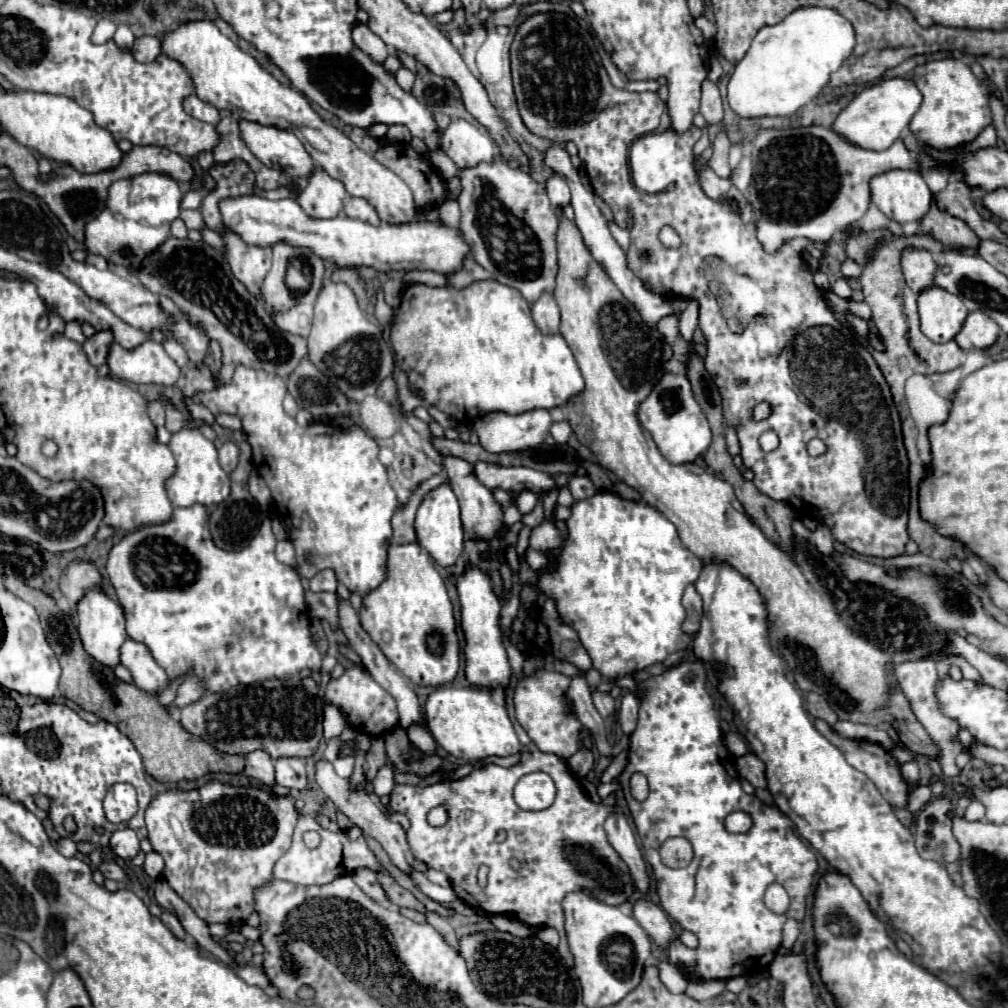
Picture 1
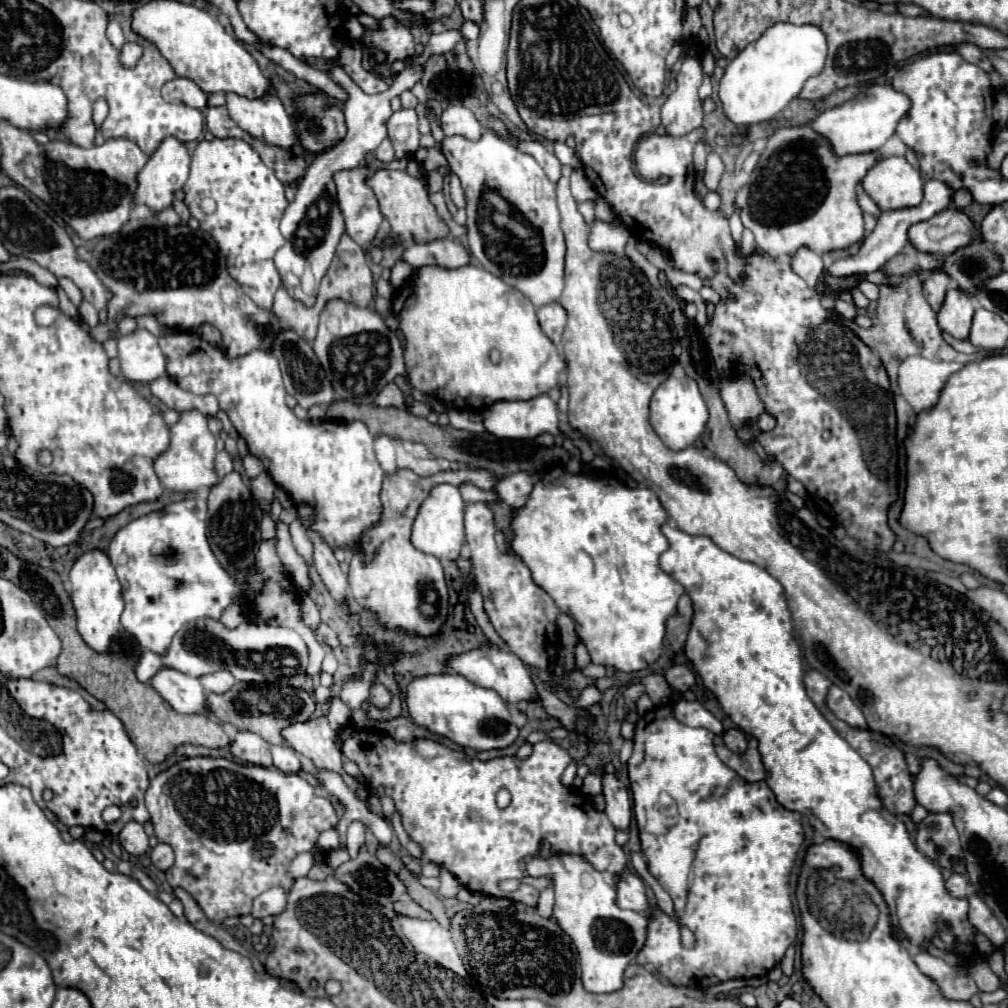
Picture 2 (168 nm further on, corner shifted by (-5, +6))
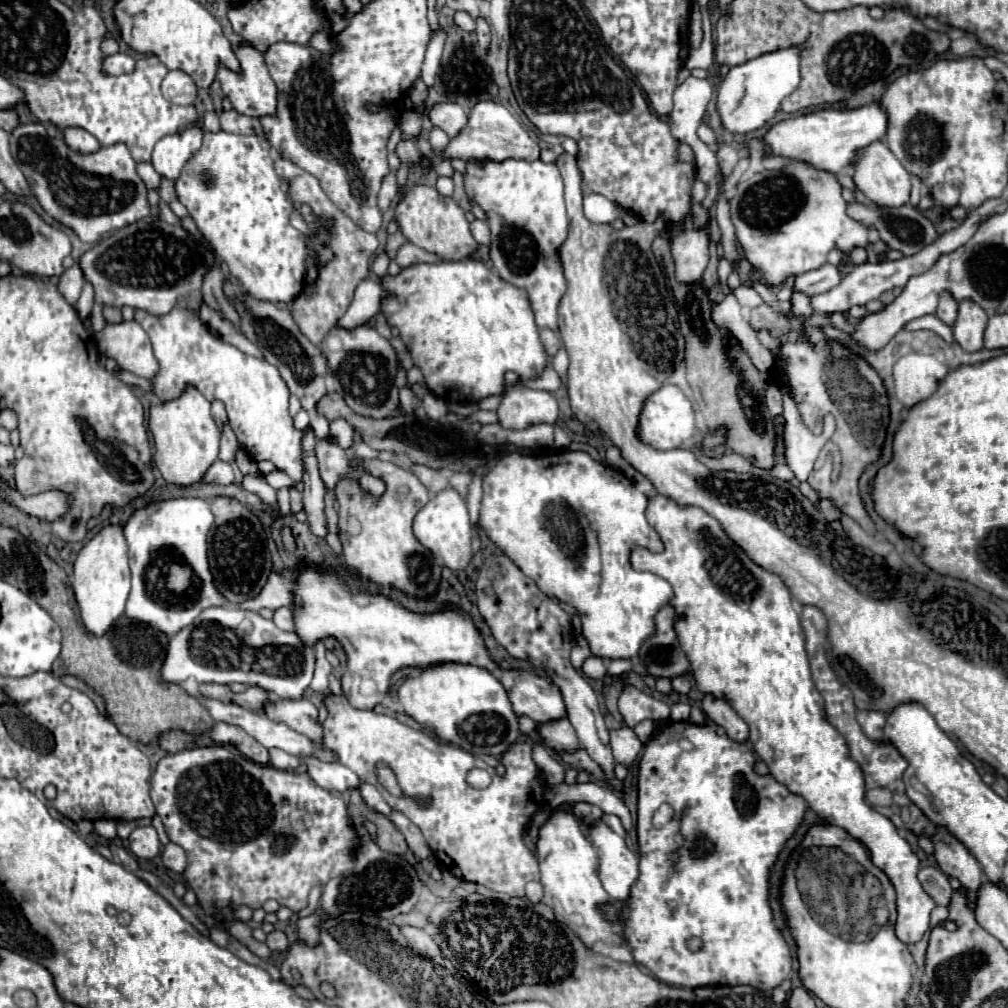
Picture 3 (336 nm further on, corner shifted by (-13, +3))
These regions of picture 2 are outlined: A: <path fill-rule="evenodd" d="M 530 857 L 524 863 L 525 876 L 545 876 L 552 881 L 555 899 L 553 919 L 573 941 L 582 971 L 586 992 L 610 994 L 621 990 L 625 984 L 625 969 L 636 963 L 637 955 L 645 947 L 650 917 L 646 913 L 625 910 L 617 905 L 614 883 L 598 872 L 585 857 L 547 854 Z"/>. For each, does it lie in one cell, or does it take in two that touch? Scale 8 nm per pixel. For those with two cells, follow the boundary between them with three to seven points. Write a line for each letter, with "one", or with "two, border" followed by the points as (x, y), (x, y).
A: one

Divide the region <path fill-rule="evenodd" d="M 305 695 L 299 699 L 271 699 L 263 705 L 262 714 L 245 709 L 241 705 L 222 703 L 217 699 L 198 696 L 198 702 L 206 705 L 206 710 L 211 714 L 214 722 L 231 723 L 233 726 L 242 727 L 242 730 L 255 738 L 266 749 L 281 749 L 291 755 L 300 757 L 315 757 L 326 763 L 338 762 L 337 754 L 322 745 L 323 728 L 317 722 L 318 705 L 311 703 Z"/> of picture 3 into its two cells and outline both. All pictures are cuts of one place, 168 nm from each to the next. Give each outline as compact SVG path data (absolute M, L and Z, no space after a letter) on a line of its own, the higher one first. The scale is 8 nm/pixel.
M305 695L299 699L271 699L263 705L262 714L272 721L283 722L294 731L306 735L316 743L322 743L323 728L317 722L318 705Z
M198 696L198 702L206 705L206 710L209 711L214 722L231 723L233 726L242 727L242 730L246 731L249 736L255 738L256 741L266 749L281 749L291 755L304 758L315 757L326 763L338 762L337 754L334 754L333 750L324 747L322 743L314 742L309 739L309 737L306 737L306 735L302 735L302 733L294 731L283 722L268 719L268 717L265 717L265 714L250 711L250 709L245 709L245 707L241 707L241 705L237 705L234 702L222 703L217 699L205 698L205 696Z

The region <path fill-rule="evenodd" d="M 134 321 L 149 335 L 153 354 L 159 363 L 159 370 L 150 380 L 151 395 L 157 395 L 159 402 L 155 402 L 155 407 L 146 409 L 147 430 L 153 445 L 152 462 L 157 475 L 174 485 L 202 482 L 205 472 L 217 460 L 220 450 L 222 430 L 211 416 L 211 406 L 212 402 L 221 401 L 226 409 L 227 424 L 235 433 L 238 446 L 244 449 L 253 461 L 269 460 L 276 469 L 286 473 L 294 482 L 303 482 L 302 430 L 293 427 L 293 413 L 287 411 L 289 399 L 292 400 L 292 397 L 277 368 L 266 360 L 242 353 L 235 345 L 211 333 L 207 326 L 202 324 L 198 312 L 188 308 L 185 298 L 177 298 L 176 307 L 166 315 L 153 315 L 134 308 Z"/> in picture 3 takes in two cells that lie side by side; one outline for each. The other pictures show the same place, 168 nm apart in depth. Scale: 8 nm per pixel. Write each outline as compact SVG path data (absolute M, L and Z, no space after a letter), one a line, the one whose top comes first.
M177 298L176 307L166 315L153 315L142 309L134 308L134 321L141 325L149 335L153 354L159 363L159 370L150 380L151 395L157 395L159 397L157 401L176 399L186 386L196 387L207 401L221 401L223 403L228 417L227 424L235 433L238 446L244 449L253 461L269 460L276 469L286 473L294 482L303 482L302 430L293 427L293 413L287 411L289 399L292 400L292 397L277 368L266 360L242 353L235 345L231 345L231 343L227 343L221 337L211 333L207 326L202 324L198 312L193 312L188 308L185 298Z
M186 386L179 397L169 401L155 402L155 407L147 407L146 423L151 445L152 462L157 475L174 485L193 485L202 482L220 450L221 427L211 416L212 402L194 386Z

